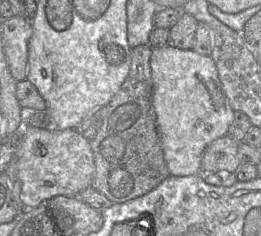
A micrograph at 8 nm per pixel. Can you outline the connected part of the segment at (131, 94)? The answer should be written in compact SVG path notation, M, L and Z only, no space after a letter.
M149 44L139 45L131 51L129 74L115 96L102 107L102 126L90 141L96 167L91 188L103 194L113 204L124 203L149 193L170 175L152 104L152 47Z

